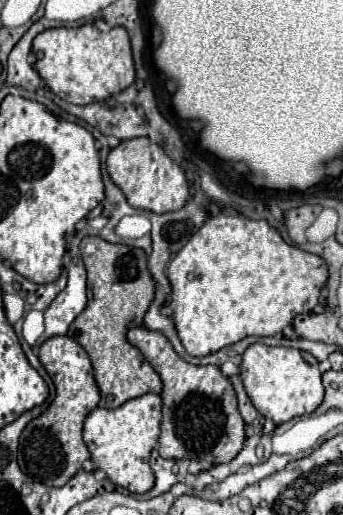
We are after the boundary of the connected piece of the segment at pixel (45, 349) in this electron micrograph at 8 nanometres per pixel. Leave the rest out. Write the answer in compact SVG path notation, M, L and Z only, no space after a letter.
M69 336L45 340L39 346L39 360L55 384L55 398L41 416L33 418L25 426L19 442L19 468L33 480L49 488L59 488L65 486L89 458L89 450L81 438L81 432L87 414L97 406L101 396L87 352Z

